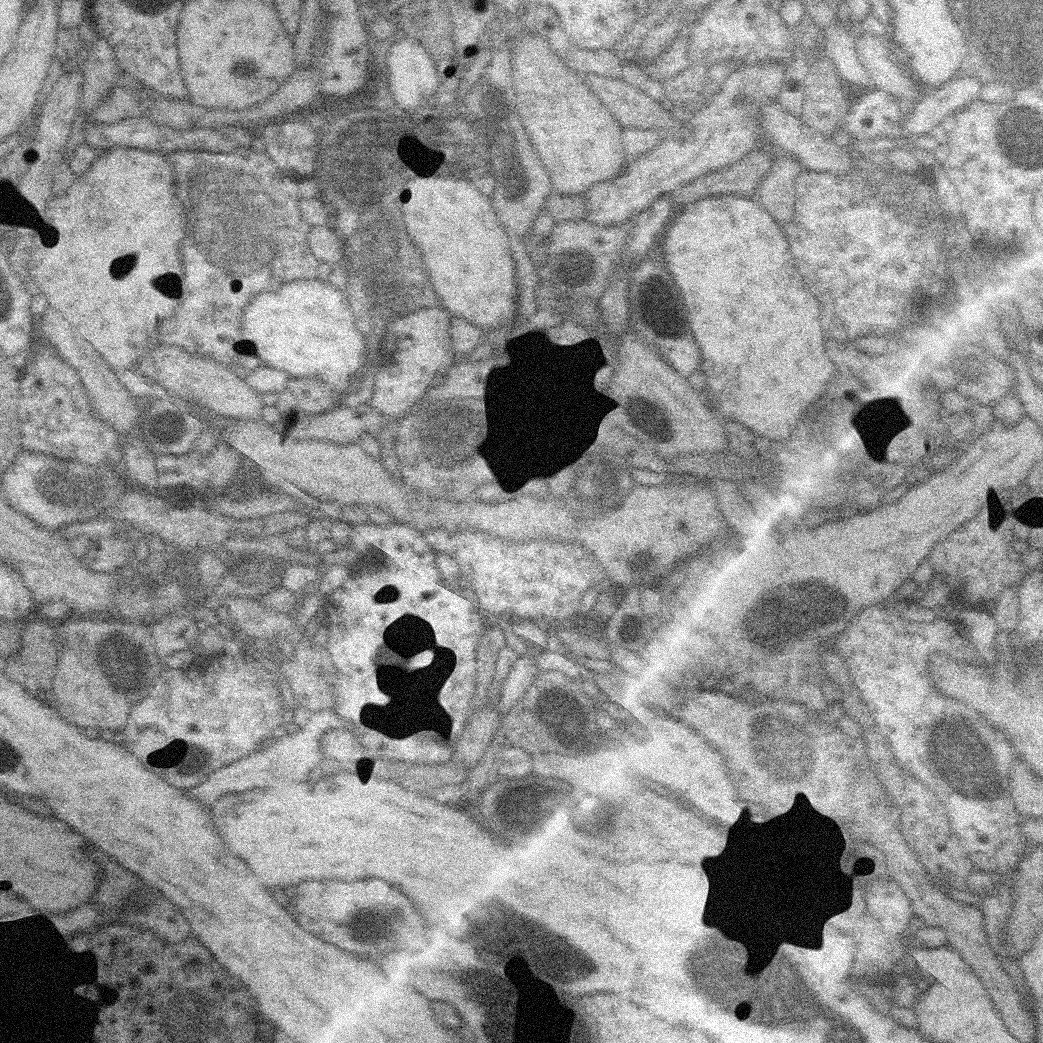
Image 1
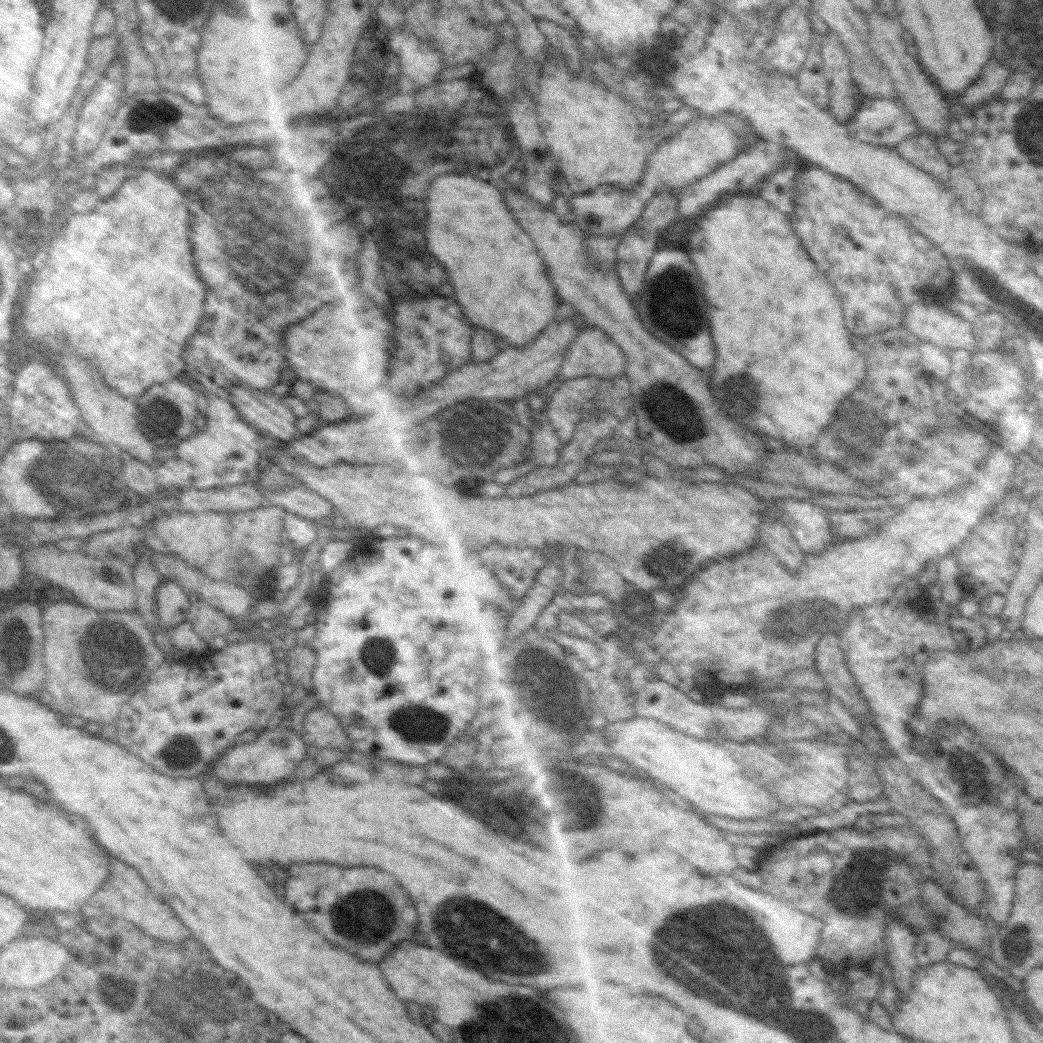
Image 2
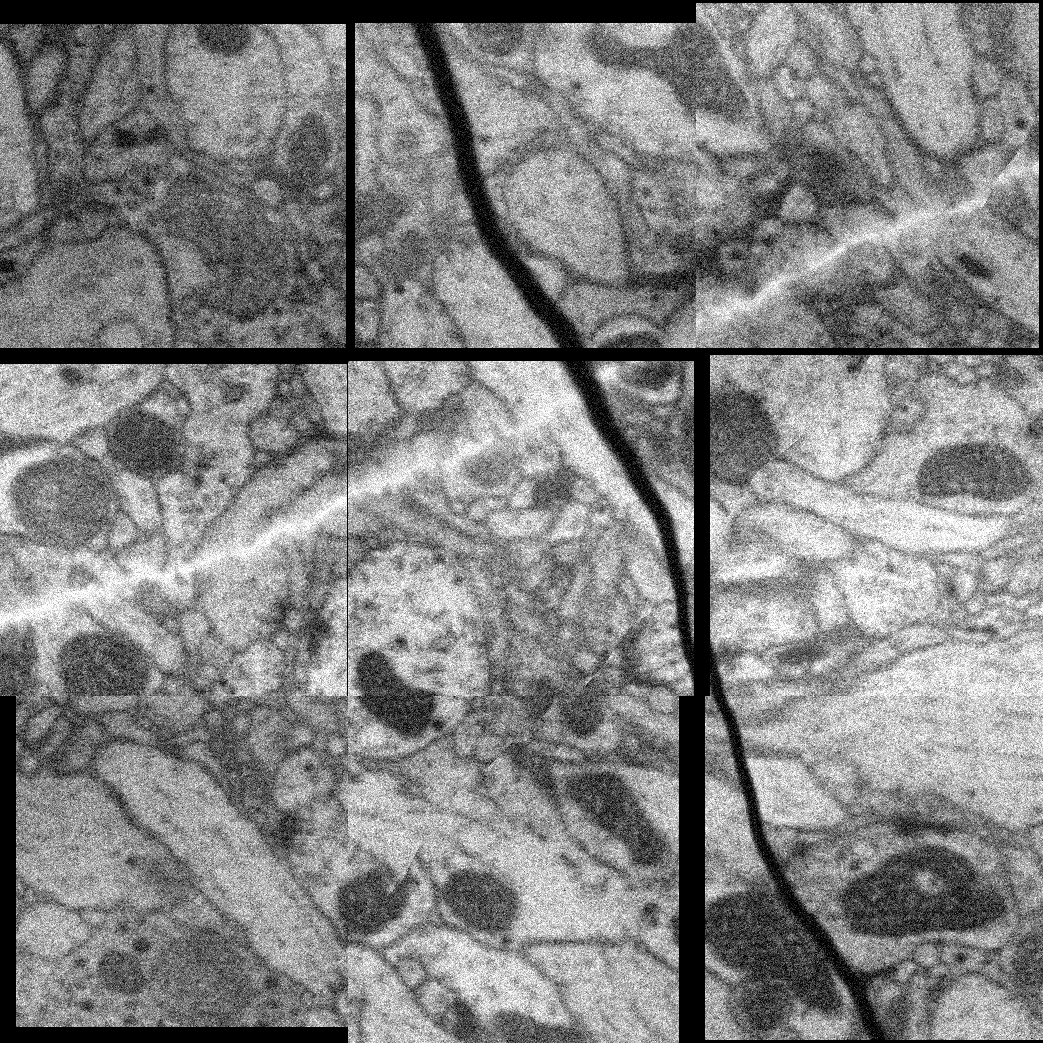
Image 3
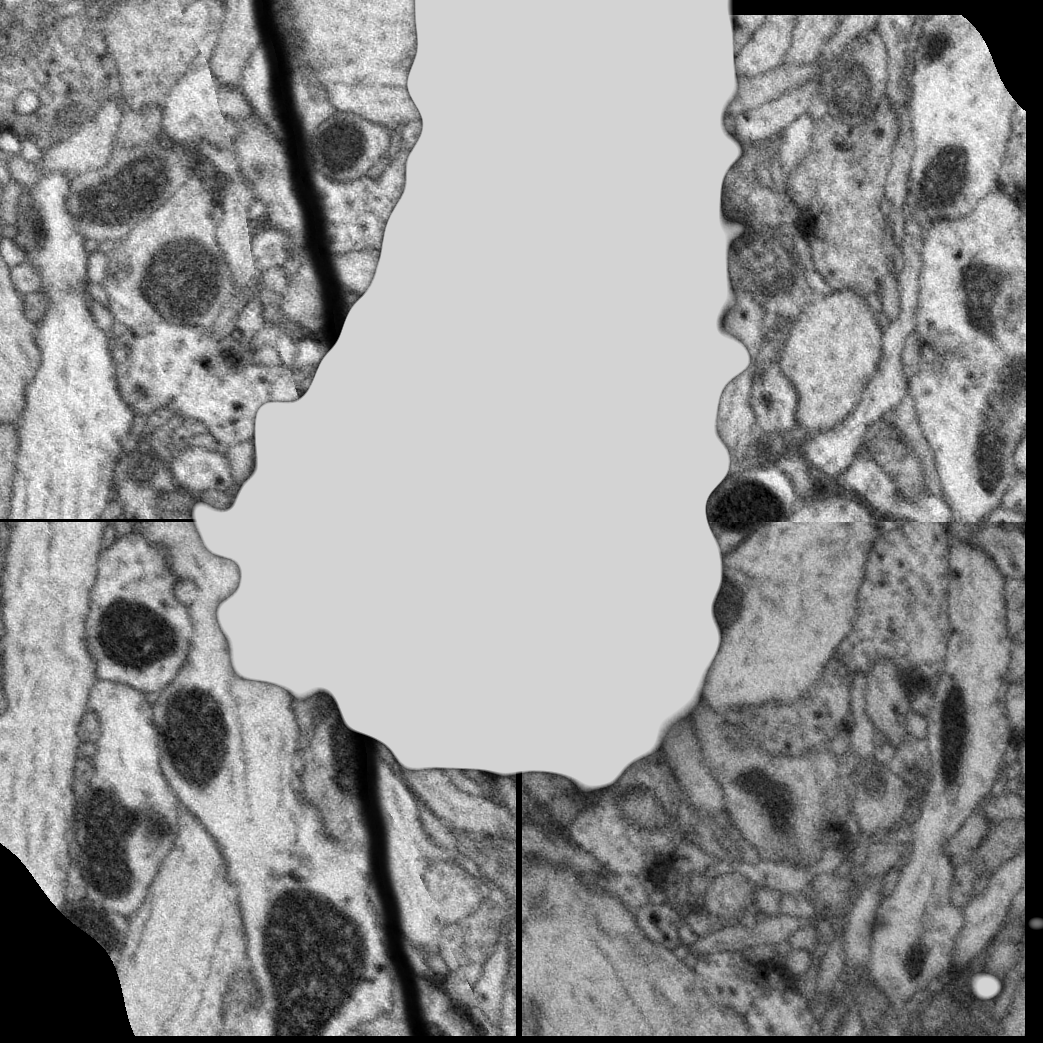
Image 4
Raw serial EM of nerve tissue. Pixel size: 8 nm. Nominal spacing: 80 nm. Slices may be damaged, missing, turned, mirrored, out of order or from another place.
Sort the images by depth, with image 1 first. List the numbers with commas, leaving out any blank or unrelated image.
1, 2, 4, 3

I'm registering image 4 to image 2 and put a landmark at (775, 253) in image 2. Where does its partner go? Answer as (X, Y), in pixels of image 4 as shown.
(849, 546)

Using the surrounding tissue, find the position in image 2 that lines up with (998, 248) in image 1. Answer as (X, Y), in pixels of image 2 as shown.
(1017, 243)

